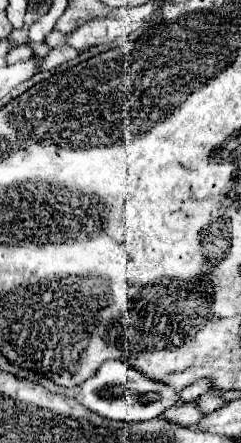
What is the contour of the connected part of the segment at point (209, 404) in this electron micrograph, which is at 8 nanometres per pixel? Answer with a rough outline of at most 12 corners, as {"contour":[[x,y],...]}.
{"contour":[[208,392],[198,399],[201,412],[209,414],[225,405],[222,394]]}

